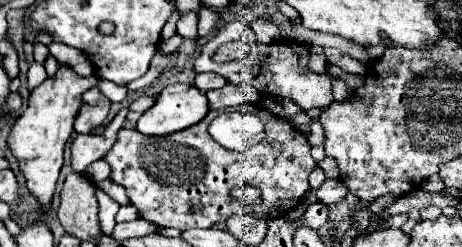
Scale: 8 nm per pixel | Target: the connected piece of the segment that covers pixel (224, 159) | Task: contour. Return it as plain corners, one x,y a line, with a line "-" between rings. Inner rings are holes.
244,105
240,109
256,113
266,127
264,141
250,151
228,151
208,135
206,129
218,111
210,111
200,123
164,137
150,137
124,127
118,131
112,149
104,155
104,161
110,165
110,179
126,189
140,217
158,227
174,227
180,231
192,227
206,229
214,223
224,223
230,215
248,215
248,205
234,201
230,195
234,187
242,185
252,185
260,191
260,211
250,211
254,217
266,221
282,217
282,213
294,209
310,189
308,175
316,167
310,155
310,143
288,119
254,105
-
274,141
280,143
282,151
274,147

